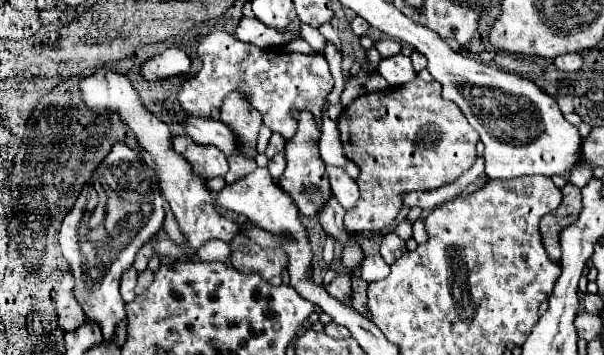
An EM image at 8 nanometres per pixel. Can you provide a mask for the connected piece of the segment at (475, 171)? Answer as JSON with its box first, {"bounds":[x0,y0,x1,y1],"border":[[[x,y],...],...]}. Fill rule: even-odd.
{"bounds":[403,155,485,209],"border":[[[477,155],[475,163],[471,169],[467,169],[455,183],[451,185],[443,185],[439,189],[433,189],[433,191],[413,191],[413,193],[407,193],[403,197],[403,203],[407,207],[421,207],[421,209],[435,209],[437,205],[449,201],[449,199],[455,199],[457,195],[461,195],[471,183],[475,183],[481,175],[483,175],[483,167],[485,167],[485,161],[481,155]]]}

